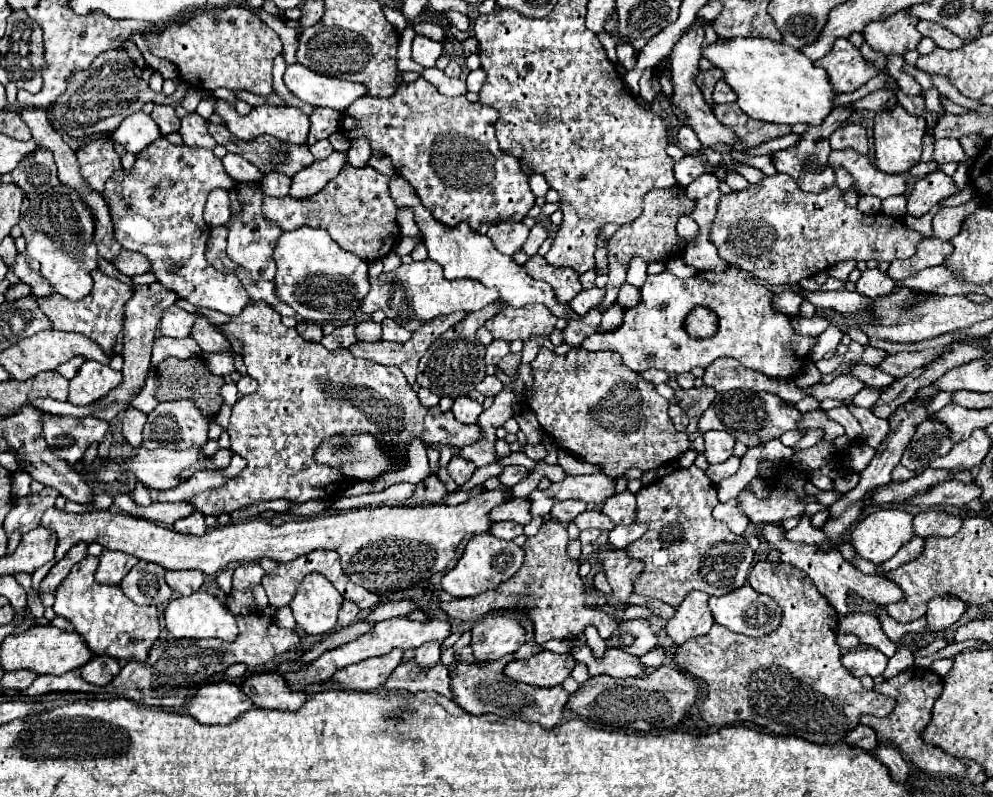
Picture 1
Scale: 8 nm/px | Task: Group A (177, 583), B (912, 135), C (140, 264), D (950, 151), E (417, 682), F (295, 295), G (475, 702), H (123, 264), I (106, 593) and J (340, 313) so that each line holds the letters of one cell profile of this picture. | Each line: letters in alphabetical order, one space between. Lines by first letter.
A
B
C H
D
E
F J
G
I

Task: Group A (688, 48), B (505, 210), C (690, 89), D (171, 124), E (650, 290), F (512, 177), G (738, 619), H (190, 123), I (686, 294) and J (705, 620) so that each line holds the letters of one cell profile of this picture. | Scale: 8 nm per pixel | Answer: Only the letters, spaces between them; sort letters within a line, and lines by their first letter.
A C
B F
D
E I
G
H
J

